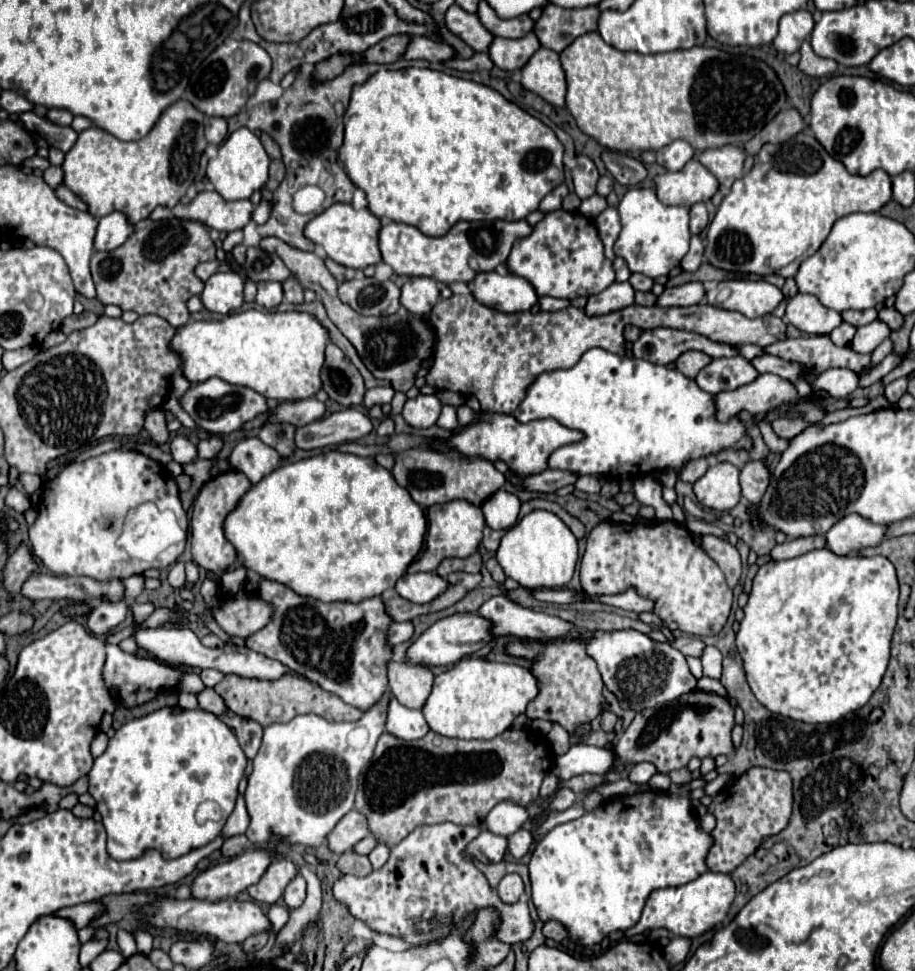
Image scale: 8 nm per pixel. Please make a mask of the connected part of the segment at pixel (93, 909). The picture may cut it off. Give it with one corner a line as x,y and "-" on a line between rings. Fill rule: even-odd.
91,901
91,903
73,905
73,907
63,907
63,909
59,909
53,915
63,917
63,919
69,919
77,929
81,929
81,927
87,927
87,923
91,919
95,919
97,915
101,915
101,913
103,913
103,905
97,903
97,901

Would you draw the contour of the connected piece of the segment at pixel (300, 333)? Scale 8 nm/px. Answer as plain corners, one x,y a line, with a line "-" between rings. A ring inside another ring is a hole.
249,309
221,321
189,321
177,327
169,347
181,357
181,373
193,385
219,377
271,399
297,401
313,397
321,389
319,367
327,341
327,331
309,313

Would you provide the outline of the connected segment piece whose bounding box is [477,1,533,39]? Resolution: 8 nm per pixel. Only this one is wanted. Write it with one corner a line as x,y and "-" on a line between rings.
481,1
479,9
477,9
477,17
483,23
483,27
495,35
495,37
507,37
507,39
519,39
523,35
527,35
533,27
533,21
529,19
529,15
519,15
513,19
499,19
495,15
495,11

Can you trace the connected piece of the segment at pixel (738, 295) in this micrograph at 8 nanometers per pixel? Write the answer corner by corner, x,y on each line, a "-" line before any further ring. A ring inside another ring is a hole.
721,281
713,289
707,289
705,299
709,305
739,311
749,319
769,315
779,301
783,299
783,293
779,287
767,283
767,281

